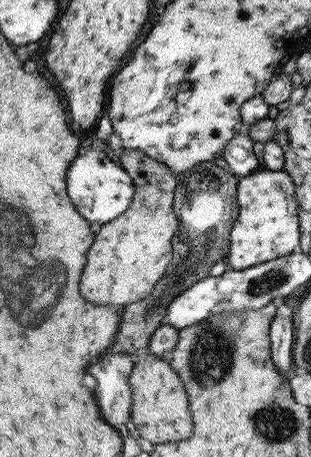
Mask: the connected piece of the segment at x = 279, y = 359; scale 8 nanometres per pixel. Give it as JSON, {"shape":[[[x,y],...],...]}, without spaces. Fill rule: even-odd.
{"shape":[[[278,301],[278,313],[271,323],[271,356],[281,375],[292,374],[295,368],[292,359],[292,347],[295,341],[292,324],[292,308]]]}

